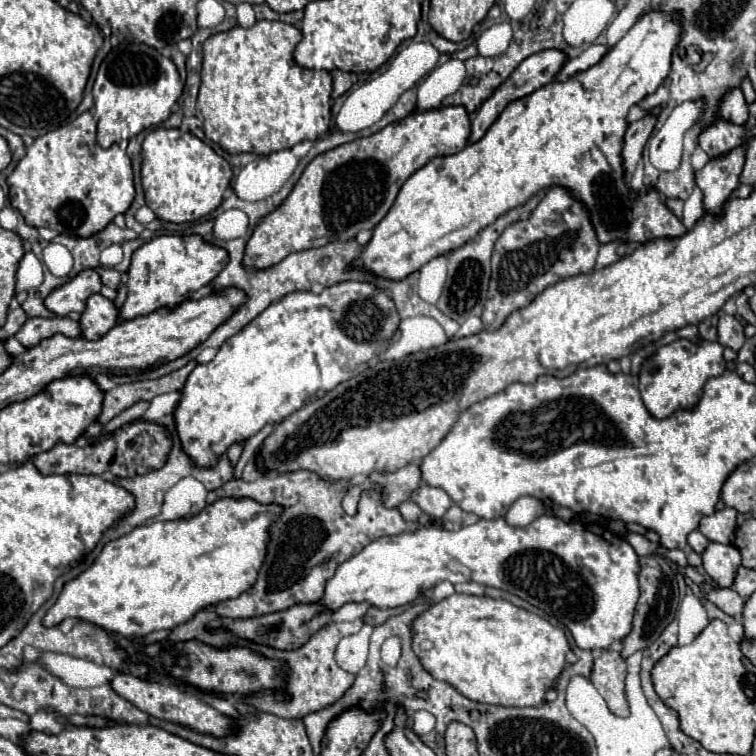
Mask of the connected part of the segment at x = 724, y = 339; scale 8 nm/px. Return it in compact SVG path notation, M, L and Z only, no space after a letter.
M719 316L719 324L717 324L717 332L719 332L719 342L731 350L741 350L743 342L745 342L745 332L743 332L743 324L735 318L735 316Z

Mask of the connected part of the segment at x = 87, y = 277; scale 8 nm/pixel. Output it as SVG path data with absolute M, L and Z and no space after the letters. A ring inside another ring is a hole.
M83 270L63 286L55 288L45 298L45 308L57 316L69 316L73 312L81 314L85 310L85 302L91 294L101 290L101 280L95 270Z

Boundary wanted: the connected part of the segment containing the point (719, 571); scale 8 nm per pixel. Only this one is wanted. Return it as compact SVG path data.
M709 542L701 558L705 572L719 588L733 586L733 578L737 576L737 566L741 566L741 554L735 546Z

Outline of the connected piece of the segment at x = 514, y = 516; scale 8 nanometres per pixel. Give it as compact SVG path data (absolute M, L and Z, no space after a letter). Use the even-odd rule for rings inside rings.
M523 496L507 510L507 514L503 518L511 526L529 526L529 522L533 522L541 514L545 514L545 506L541 504L541 500L531 498L531 496Z

